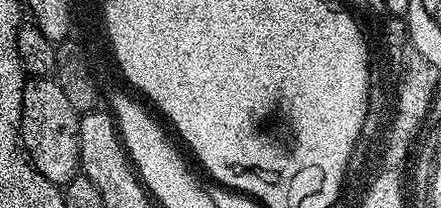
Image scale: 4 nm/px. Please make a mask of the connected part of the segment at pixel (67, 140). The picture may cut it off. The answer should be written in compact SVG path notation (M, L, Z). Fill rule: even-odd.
M32 77L24 84L20 106L20 141L32 163L57 185L69 183L80 169L80 116L81 112L70 105L62 85L52 77Z

